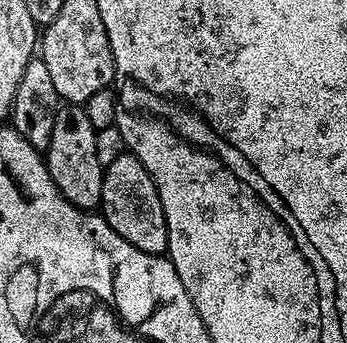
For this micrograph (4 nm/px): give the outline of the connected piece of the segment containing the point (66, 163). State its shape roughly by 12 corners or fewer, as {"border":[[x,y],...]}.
{"border":[[60,107],[45,153],[57,190],[98,209],[105,165],[86,107]]}

